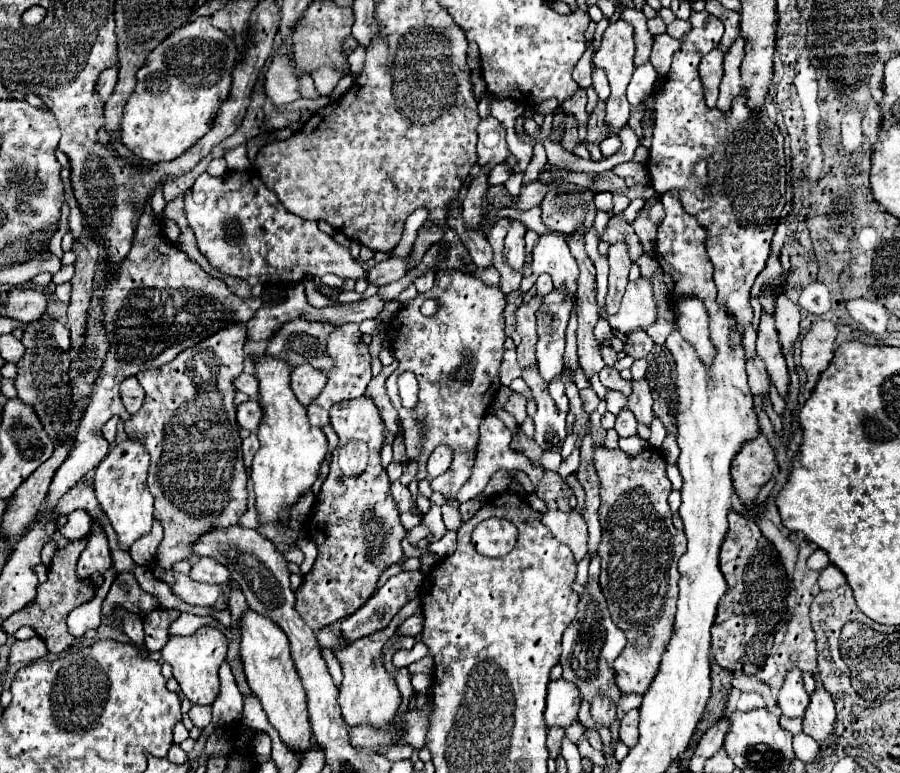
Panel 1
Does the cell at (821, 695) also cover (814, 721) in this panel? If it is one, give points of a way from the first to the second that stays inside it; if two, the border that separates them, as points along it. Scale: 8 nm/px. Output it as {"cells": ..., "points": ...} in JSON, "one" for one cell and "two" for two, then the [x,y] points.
{"cells":"one","points":[[816,705]]}

